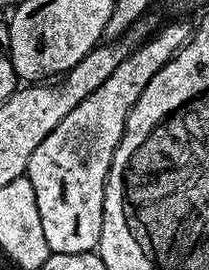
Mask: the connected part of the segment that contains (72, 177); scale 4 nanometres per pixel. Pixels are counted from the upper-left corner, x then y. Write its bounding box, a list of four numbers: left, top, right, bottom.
[27,22,191,254]

